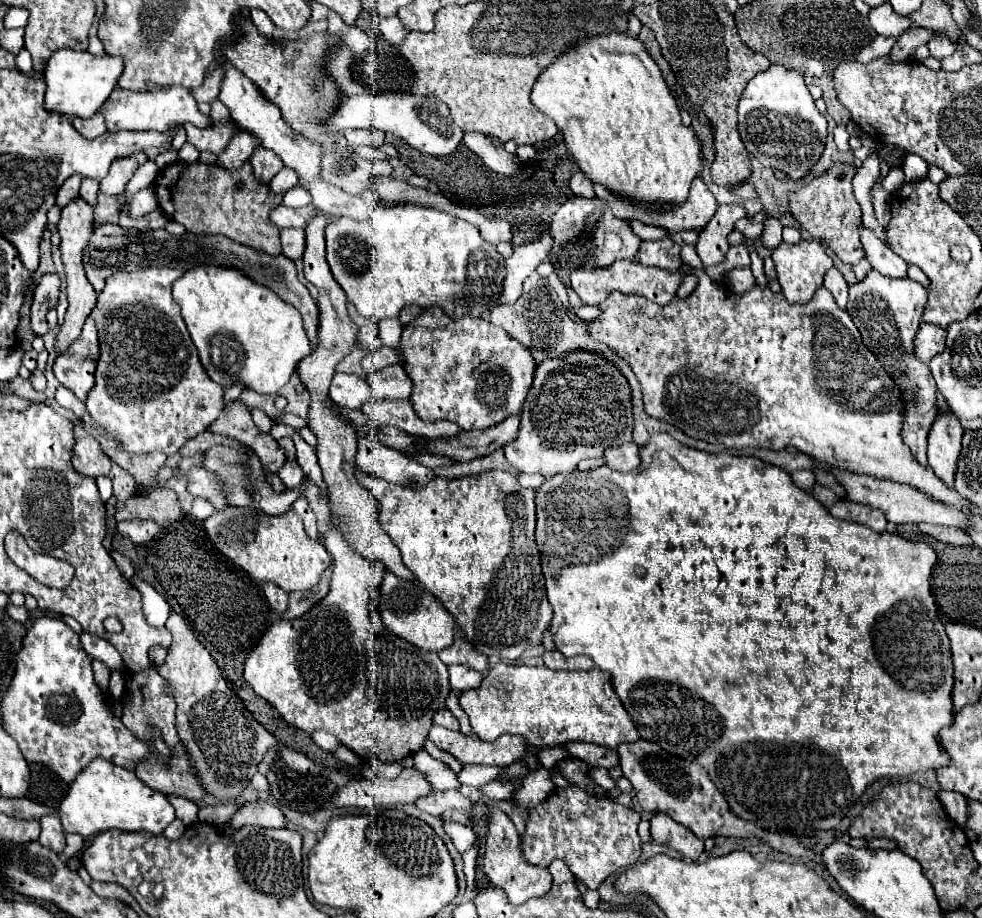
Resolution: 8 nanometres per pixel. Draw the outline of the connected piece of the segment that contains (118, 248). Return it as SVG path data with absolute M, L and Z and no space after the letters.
M103 224L91 234L91 240L83 250L83 264L95 292L101 292L105 286L105 280L121 270L141 270L149 266L171 266L171 268L183 268L183 270L189 270L193 266L235 268L243 272L245 276L249 276L251 280L255 280L257 284L263 284L269 290L273 290L281 300L293 304L301 312L303 326L307 330L311 344L315 344L315 324L317 324L319 310L309 290L299 282L293 260L287 258L285 254L271 256L259 250L253 250L249 246L237 244L227 236L201 236L201 234L189 234L189 232L185 232L183 236L173 236L165 230L139 232L139 230L121 228L119 224Z

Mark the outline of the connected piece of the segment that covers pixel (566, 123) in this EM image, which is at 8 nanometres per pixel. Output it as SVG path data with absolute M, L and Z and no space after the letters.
M597 36L597 40L585 40L579 48L571 48L571 52L559 56L559 60L539 76L531 92L531 102L553 118L581 172L593 184L601 184L609 192L631 202L657 210L683 204L689 196L691 182L703 172L701 142L695 140L691 128L681 124L677 102L669 92L659 66L635 36Z

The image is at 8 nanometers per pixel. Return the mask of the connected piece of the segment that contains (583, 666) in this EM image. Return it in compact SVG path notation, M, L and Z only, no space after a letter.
M575 656L575 658L567 658L567 670L593 670L595 662L587 656Z

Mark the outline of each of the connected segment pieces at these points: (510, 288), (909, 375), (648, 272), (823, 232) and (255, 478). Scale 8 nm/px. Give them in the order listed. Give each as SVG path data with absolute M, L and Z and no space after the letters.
M547 232L543 234L541 240L515 248L513 256L505 264L507 278L505 278L505 290L503 290L503 296L499 298L499 304L513 304L521 296L523 280L531 272L535 272L537 264L547 258L549 250L551 250L551 236L547 236Z
M875 270L867 274L867 278L849 288L849 304L847 312L851 314L855 326L861 332L863 344L871 348L877 356L885 372L893 378L895 386L901 390L903 400L903 426L901 438L909 446L911 454L921 466L927 466L927 434L937 414L935 400L935 380L925 362L915 356L915 334L921 324L921 316L927 304L927 290L911 280L911 278L889 278Z
M619 260L607 268L597 268L593 272L573 270L571 272L571 288L579 294L583 304L599 304L605 300L607 292L611 292L611 290L635 292L635 294L641 294L641 296L653 300L655 304L667 304L675 296L675 290L679 288L681 278L683 278L681 270L677 274L669 274L659 268L643 268L637 260Z
M835 162L827 168L825 174L817 176L811 184L799 188L797 192L789 192L789 210L791 216L801 224L803 230L807 230L813 238L821 240L827 248L833 250L833 254L847 262L857 264L863 256L863 244L859 240L859 228L861 228L861 206L853 194L851 180L857 172L857 166L853 162Z
M213 446L209 452L205 452L203 460L205 468L211 468L211 472L219 472L221 480L227 480L227 488L231 488L231 504L239 508L257 508L265 516L275 516L279 512L285 512L291 508L291 504L305 494L305 484L299 484L297 488L289 488L283 494L275 494L271 486L265 482L265 470L259 464L259 458L253 454L251 448L229 448L229 446Z

